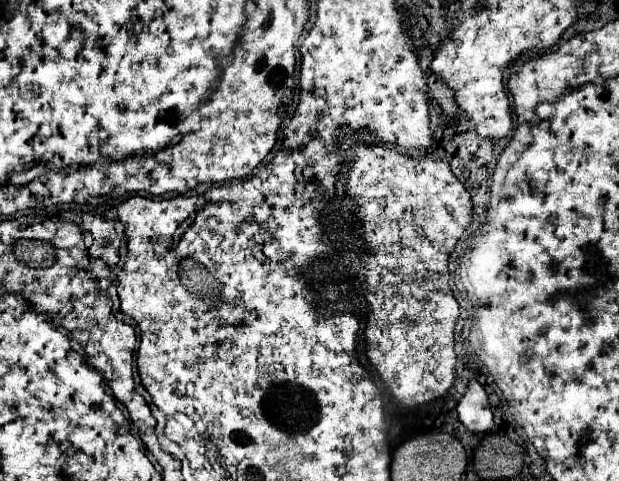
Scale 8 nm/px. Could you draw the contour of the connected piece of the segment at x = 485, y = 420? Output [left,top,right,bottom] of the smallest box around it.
[457,379,493,433]

